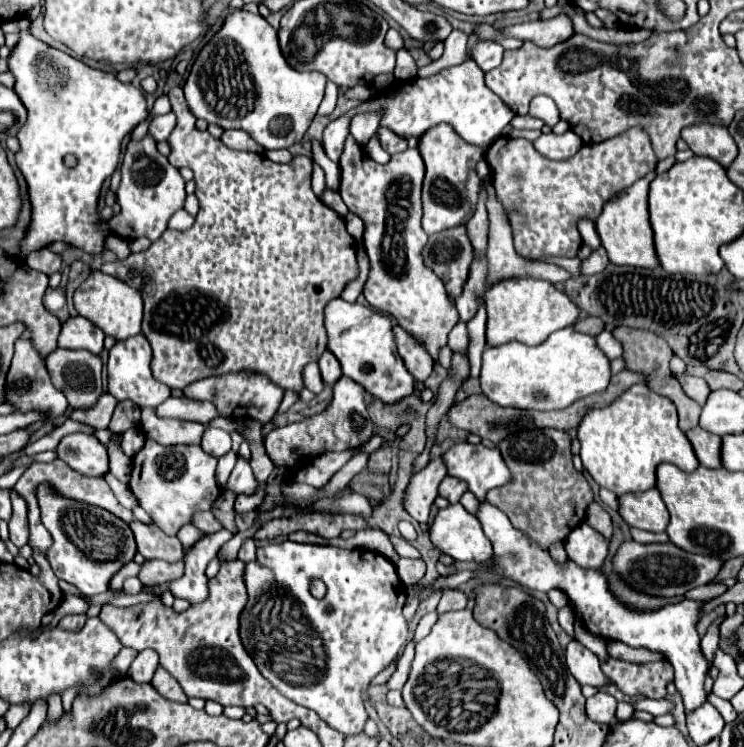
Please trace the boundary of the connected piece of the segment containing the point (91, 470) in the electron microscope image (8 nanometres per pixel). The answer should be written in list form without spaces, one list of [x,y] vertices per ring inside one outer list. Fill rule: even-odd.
[[[75,432],[61,438],[57,454],[73,470],[85,476],[103,476],[109,470],[107,448],[91,434]]]

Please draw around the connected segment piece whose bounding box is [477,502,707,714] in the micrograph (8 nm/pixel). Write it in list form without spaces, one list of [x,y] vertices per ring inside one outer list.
[[[489,502],[479,504],[477,518],[483,526],[485,536],[493,544],[491,572],[505,576],[513,582],[519,582],[529,590],[539,590],[539,592],[553,590],[553,588],[561,590],[569,598],[569,602],[573,602],[573,606],[581,614],[583,626],[591,634],[603,640],[619,640],[633,648],[647,648],[663,654],[665,660],[669,660],[675,668],[677,674],[675,686],[683,698],[685,714],[693,712],[695,708],[699,708],[699,704],[705,702],[707,692],[703,690],[703,682],[705,682],[707,662],[699,650],[701,638],[697,634],[697,622],[701,618],[705,600],[681,600],[677,604],[667,604],[659,610],[629,608],[627,604],[623,604],[613,596],[607,584],[607,576],[601,570],[581,568],[571,560],[567,560],[565,564],[555,562],[547,550],[535,544],[535,540],[531,540],[527,534],[513,528],[509,518],[499,508],[493,508]]]

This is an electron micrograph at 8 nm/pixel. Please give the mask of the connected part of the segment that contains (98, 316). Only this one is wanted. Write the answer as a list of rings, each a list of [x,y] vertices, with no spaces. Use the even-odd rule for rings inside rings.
[[[99,270],[91,272],[91,276],[77,288],[73,302],[75,302],[75,310],[79,312],[79,316],[93,322],[97,328],[105,332],[105,336],[113,336],[117,342],[127,340],[141,332],[141,320],[143,320],[141,294],[135,288],[117,280],[115,276],[107,276]]]

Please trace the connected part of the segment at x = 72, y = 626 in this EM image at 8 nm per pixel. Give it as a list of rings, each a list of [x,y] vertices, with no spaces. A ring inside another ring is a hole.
[[[71,614],[71,616],[65,616],[59,620],[59,628],[65,628],[65,630],[77,630],[77,628],[83,628],[87,616],[85,614]]]

